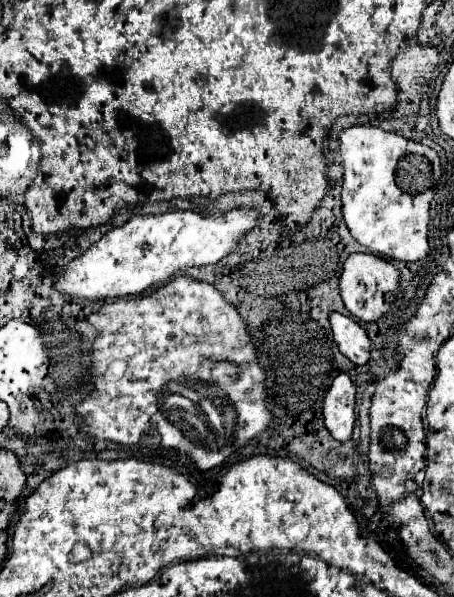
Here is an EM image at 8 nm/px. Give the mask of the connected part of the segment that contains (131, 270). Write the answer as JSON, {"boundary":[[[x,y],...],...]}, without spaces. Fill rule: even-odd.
{"boundary":[[[236,208],[224,216],[200,216],[190,210],[132,216],[124,226],[112,228],[98,244],[76,258],[66,274],[54,284],[60,292],[76,298],[106,300],[126,294],[140,294],[152,284],[168,280],[182,268],[216,264],[230,254],[242,236],[256,226],[256,212],[250,208]]]}

